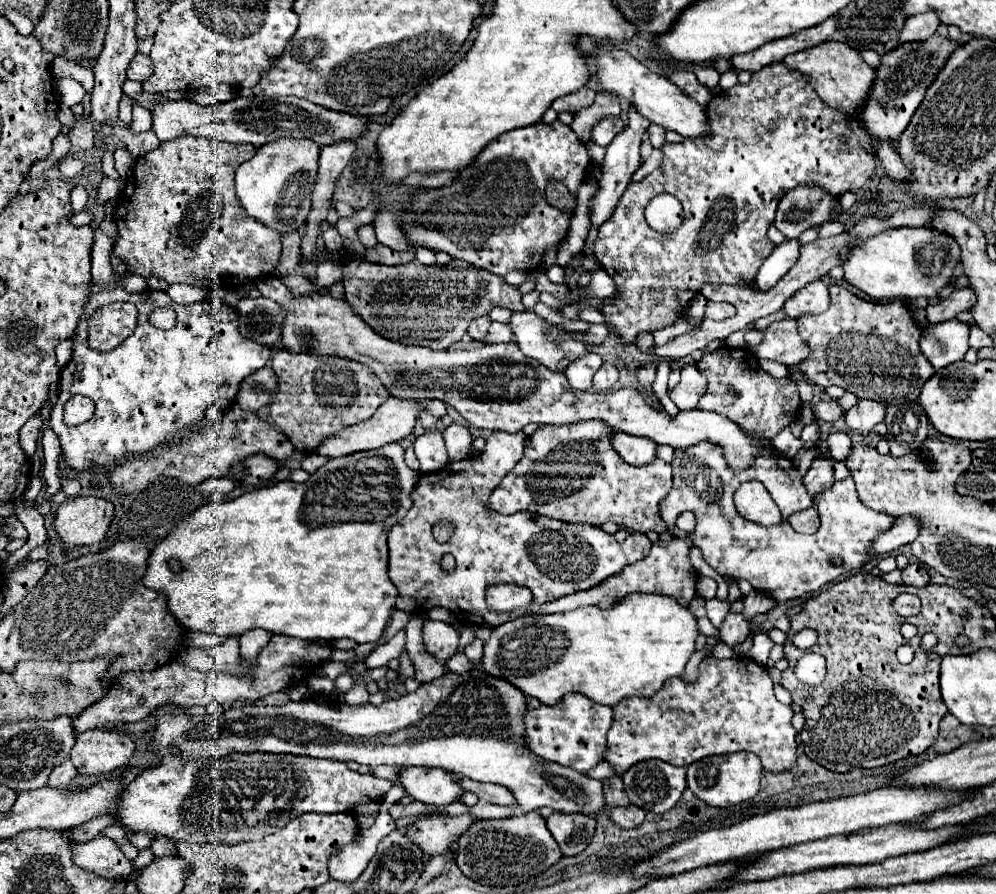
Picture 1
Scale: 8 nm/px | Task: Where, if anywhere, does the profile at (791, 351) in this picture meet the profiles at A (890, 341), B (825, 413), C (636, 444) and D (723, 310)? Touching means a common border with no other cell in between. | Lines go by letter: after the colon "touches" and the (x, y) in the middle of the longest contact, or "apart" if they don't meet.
A: touches (804, 341)
B: apart
C: apart
D: apart

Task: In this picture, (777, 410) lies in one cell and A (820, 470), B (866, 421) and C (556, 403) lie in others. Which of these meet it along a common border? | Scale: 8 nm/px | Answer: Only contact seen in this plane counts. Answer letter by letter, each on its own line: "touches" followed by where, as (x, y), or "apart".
A: apart
B: apart
C: touches (733, 422)

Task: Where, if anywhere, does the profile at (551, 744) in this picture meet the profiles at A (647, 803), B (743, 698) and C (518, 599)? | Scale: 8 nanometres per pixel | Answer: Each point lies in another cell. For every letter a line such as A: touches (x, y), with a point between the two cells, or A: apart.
A: apart
B: touches (608, 732)
C: apart

